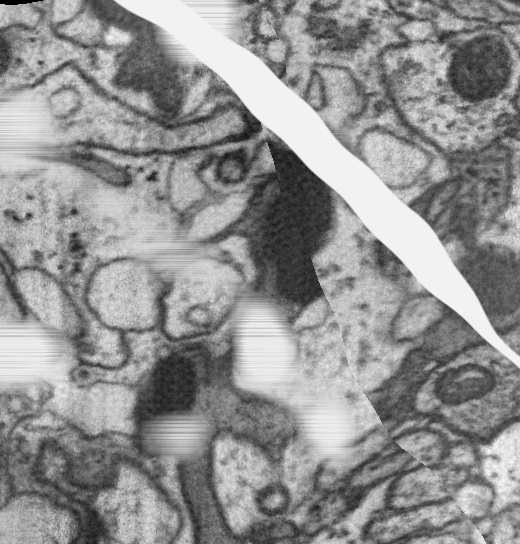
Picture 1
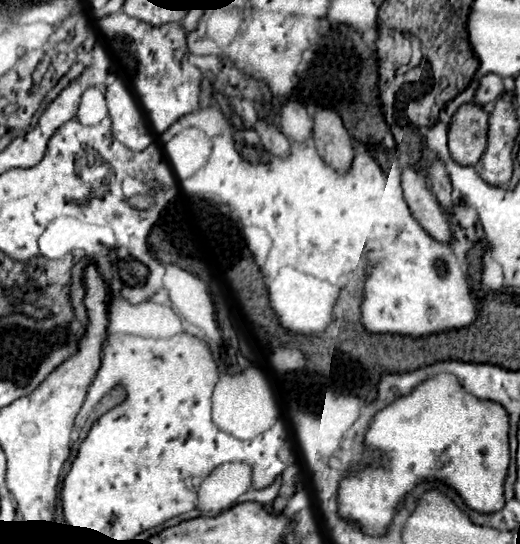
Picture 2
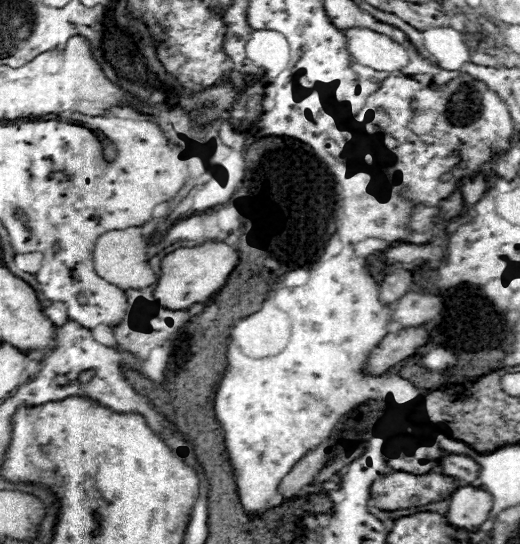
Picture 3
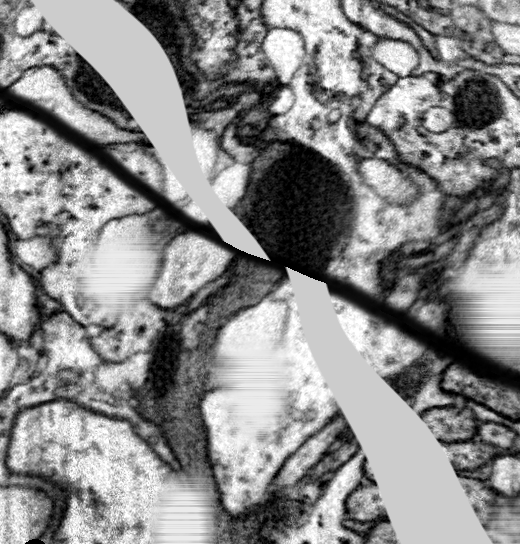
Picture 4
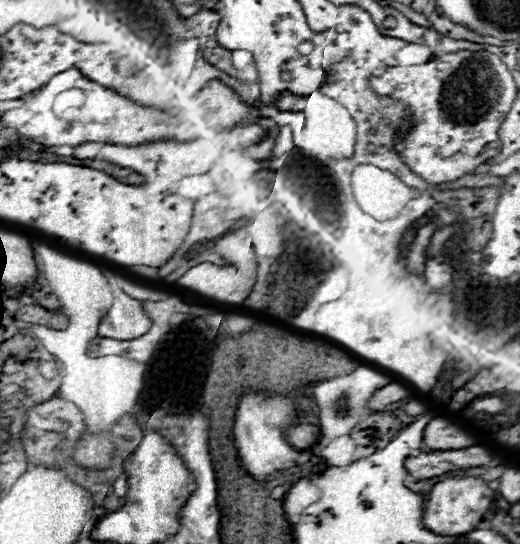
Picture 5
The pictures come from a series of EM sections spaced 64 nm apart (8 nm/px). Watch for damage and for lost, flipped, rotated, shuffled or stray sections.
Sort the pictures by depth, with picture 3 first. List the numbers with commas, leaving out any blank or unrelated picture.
3, 4, 2, 1, 5

